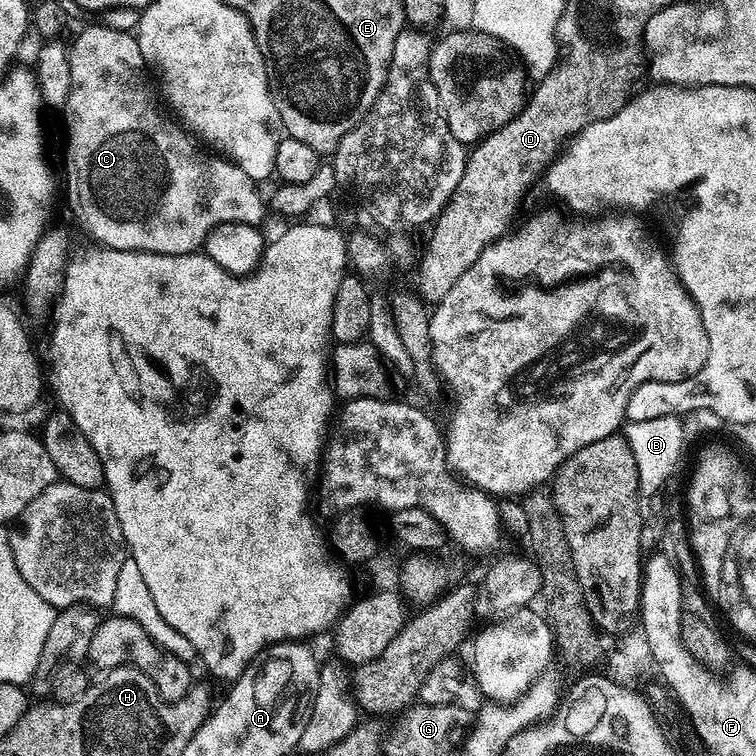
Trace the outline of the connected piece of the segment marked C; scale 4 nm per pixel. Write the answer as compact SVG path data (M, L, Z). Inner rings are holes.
M95 22L89 26L89 28L84 28L80 33L76 36L76 41L73 42L72 46L67 49L67 56L70 68L70 86L69 86L69 94L67 98L65 98L65 102L62 107L62 114L64 114L64 124L68 127L68 208L70 211L76 215L76 220L81 224L82 227L85 228L86 231L89 232L90 235L93 236L97 241L95 242L97 245L113 248L114 250L130 250L131 252L153 252L154 254L170 254L171 256L181 256L182 254L186 254L187 252L197 251L203 245L205 237L208 236L208 232L214 228L217 228L220 224L254 224L257 226L263 225L264 220L264 208L266 212L266 200L260 197L260 192L258 189L257 181L251 180L247 174L235 164L235 162L219 155L213 154L211 151L205 150L165 109L162 107L161 101L158 99L157 93L154 91L152 93L152 88L148 85L148 76L149 73L146 71L146 65L144 63L144 59L142 58L142 54L140 53L140 47L138 46L138 42L136 41L135 35L131 31L123 32L122 30L114 30L110 29L110 27L102 24L101 22Z

